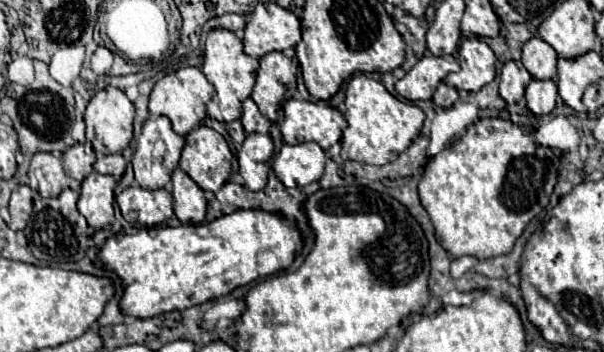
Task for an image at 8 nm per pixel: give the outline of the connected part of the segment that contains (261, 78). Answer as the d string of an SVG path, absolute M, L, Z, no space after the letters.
M271 51L263 55L259 61L261 67L257 71L257 81L251 99L257 103L259 111L275 123L283 115L281 113L283 99L287 89L297 79L297 67L281 51Z

